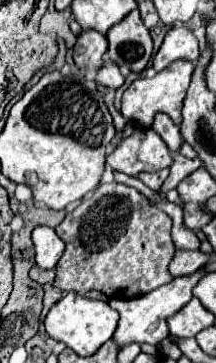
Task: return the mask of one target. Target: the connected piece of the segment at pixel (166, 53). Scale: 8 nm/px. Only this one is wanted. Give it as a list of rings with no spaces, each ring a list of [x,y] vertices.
[[[173,27],[167,31],[159,51],[153,57],[153,67],[155,71],[163,71],[169,63],[177,59],[187,59],[187,61],[197,61],[199,59],[199,43],[195,35],[187,27]]]

